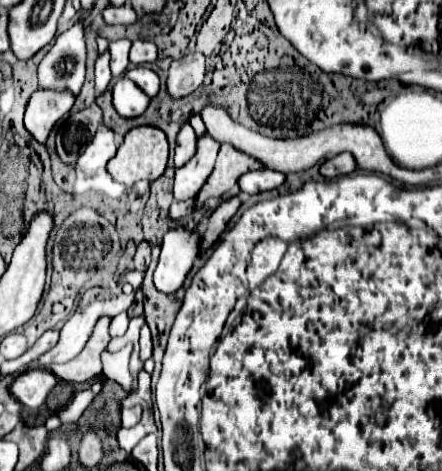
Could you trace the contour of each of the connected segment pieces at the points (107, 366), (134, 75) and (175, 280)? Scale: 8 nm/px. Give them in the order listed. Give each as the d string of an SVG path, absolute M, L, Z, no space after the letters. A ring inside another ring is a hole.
M124 347L122 351L102 353L102 375L108 379L114 379L122 389L132 387L132 375L128 371L128 359L130 359L130 347Z
M132 67L126 71L126 77L130 81L134 81L148 97L156 95L158 93L158 87L160 87L160 79L154 71L146 69L146 67Z
M186 227L170 229L162 239L160 259L154 271L154 285L164 293L174 293L182 287L194 259L200 253L200 233Z

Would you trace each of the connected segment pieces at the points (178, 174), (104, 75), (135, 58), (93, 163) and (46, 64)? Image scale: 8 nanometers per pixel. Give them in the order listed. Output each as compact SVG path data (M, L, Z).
M208 131L197 140L197 150L192 157L192 163L186 163L184 167L175 171L174 199L186 201L186 199L194 199L198 195L198 191L202 189L202 185L206 183L206 179L210 177L210 173L214 169L218 149L220 149L220 143L216 139L212 139L212 135L208 135Z
M106 49L102 55L98 55L98 59L96 59L96 93L100 95L106 87L108 87L108 83L110 83L110 79L112 79L112 75L110 75L110 51Z
M134 41L130 49L130 63L142 65L148 61L156 61L156 45L152 41Z
M100 129L92 137L90 145L78 159L78 169L86 173L94 173L96 167L106 167L106 163L116 155L114 129Z
M78 21L70 31L62 33L52 45L50 53L38 67L38 81L42 89L70 89L80 93L86 71L86 41L84 27Z

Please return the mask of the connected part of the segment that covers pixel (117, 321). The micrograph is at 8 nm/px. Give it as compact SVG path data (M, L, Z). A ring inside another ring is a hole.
M120 313L120 315L116 315L114 319L112 319L112 323L110 323L110 335L112 337L118 337L118 335L124 335L126 333L126 329L128 329L128 313Z

